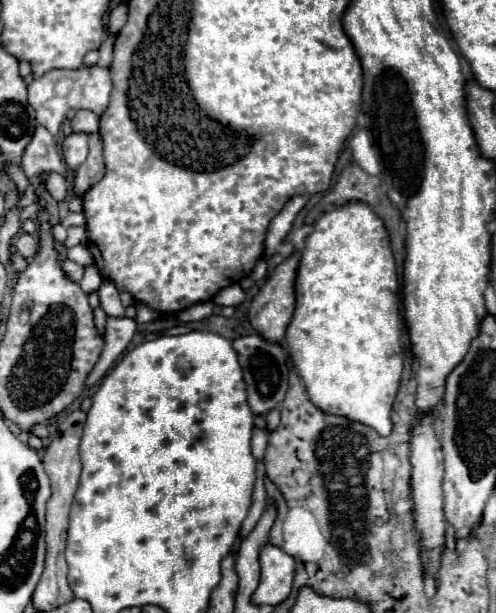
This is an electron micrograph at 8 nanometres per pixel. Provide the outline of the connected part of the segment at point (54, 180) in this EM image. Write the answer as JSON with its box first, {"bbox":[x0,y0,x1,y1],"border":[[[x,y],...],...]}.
{"bbox":[46,173,66,201],"border":[[[48,173],[46,189],[56,201],[64,201],[66,199],[66,179],[60,177],[58,173]]]}

